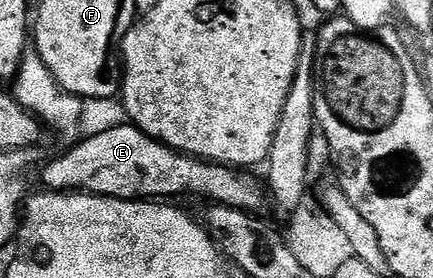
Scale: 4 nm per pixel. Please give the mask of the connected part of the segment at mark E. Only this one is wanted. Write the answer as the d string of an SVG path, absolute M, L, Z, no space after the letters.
M123 122L123 124L118 124L115 128L106 128L103 132L98 132L95 136L90 136L85 140L85 138L79 139L77 143L73 146L67 147L67 150L63 156L58 156L55 160L50 160L42 168L42 184L43 189L52 192L69 192L71 194L82 194L86 193L92 196L107 196L113 200L145 200L147 202L158 202L163 198L174 198L170 196L182 196L187 192L190 196L203 196L204 199L210 200L211 205L223 204L229 208L240 208L243 210L258 210L258 207L262 204L262 196L264 200L264 188L258 185L258 180L246 170L239 170L237 168L231 168L225 164L211 164L209 160L200 160L196 156L187 156L185 152L177 152L174 148L169 148L167 144L162 144L159 140L154 140L148 134L141 132L139 128L134 127L133 124L129 122Z

